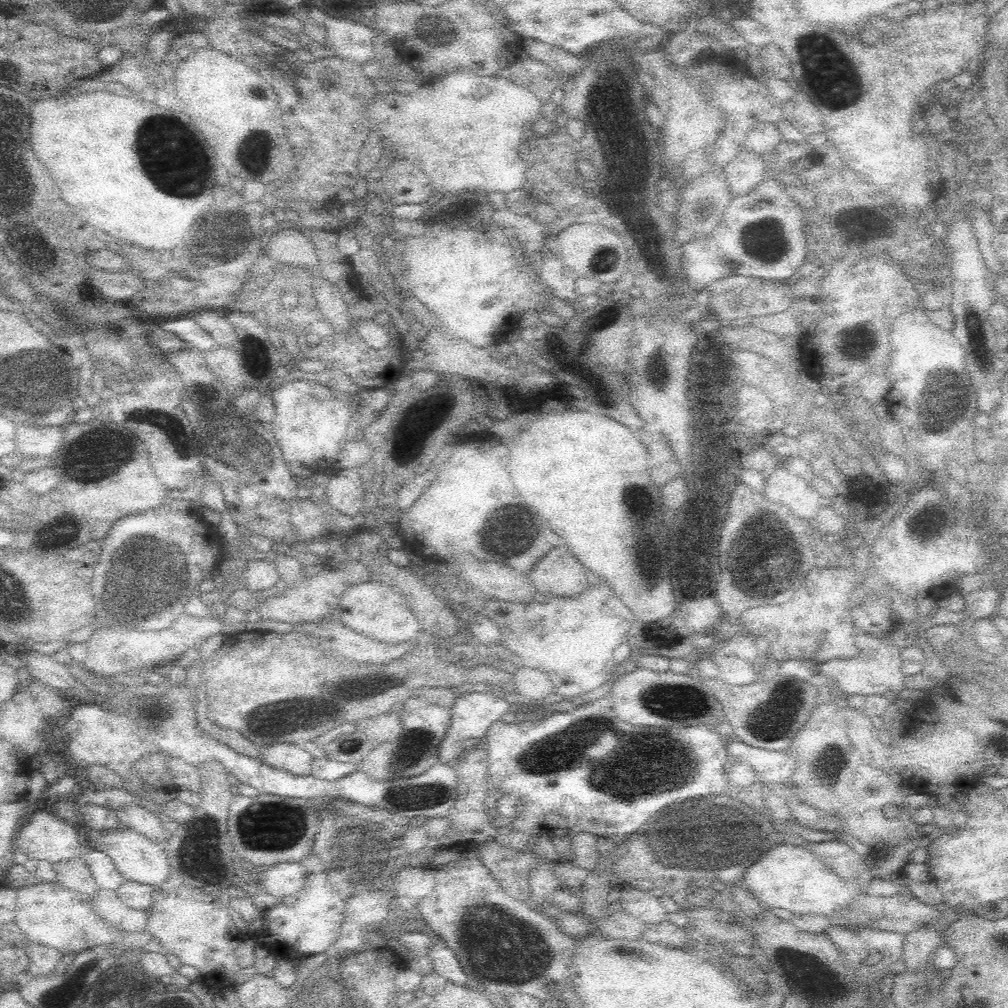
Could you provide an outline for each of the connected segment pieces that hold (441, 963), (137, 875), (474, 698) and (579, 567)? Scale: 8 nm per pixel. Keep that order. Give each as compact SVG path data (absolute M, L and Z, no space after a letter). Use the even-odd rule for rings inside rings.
M435 938L432 948L430 948L425 955L432 959L431 967L434 967L434 969L430 970L436 970L438 974L448 976L450 982L466 985L466 980L468 980L468 978L466 978L466 973L464 969L462 969L460 960L454 949L448 947L448 945L440 939Z
M116 827L115 829L91 830L86 828L85 833L88 838L87 842L98 842L102 852L106 852L114 866L120 870L122 878L124 880L136 880L136 882L142 882L142 884L158 884L162 882L164 878L168 876L171 871L168 866L169 860L166 860L167 854L165 853L164 844L150 840L148 837L137 833L134 829L128 827Z
M463 687L459 690L457 699L452 708L451 722L439 748L439 760L442 763L453 764L460 759L467 751L467 743L472 739L480 739L488 732L488 728L494 722L498 722L498 718L508 710L508 702L494 694L494 692L469 692L469 689Z
M556 546L543 554L527 575L536 588L532 598L536 602L552 596L576 596L591 580L584 565L566 546Z

